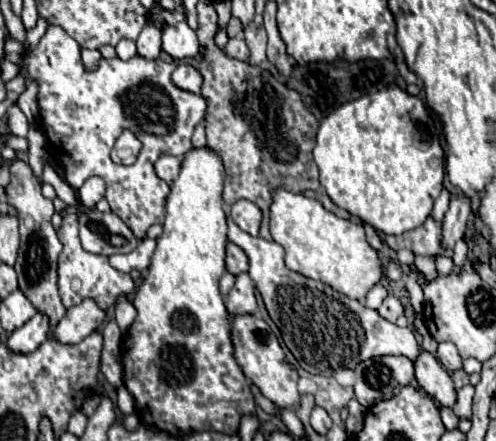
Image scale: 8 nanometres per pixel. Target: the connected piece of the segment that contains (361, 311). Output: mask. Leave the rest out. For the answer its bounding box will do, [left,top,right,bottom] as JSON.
[228,220,420,376]

